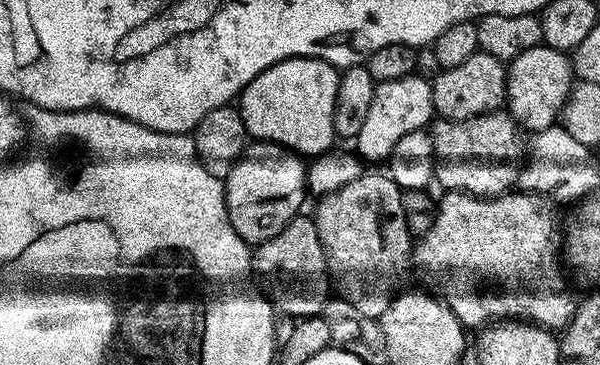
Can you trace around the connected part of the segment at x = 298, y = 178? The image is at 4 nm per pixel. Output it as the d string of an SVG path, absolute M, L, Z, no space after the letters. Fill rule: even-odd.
M259 140L247 144L242 156L224 175L228 220L242 241L257 247L261 241L272 239L272 235L299 216L301 209L298 208L302 200L308 197L306 167L307 162L285 145Z

